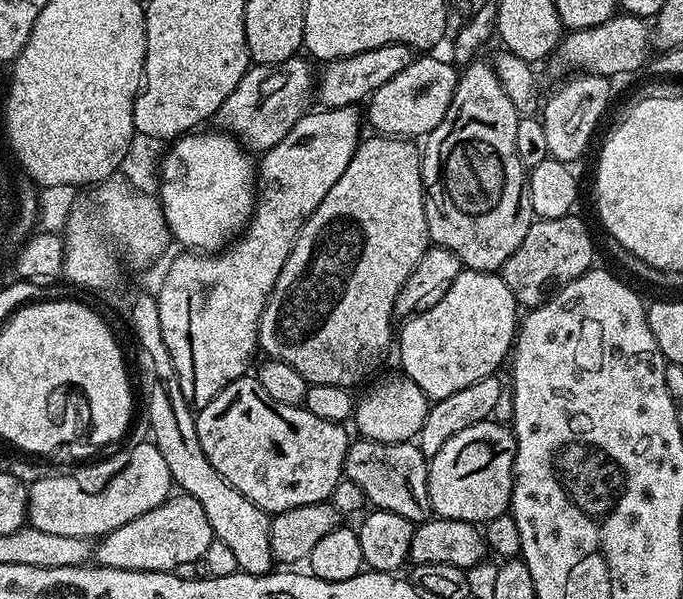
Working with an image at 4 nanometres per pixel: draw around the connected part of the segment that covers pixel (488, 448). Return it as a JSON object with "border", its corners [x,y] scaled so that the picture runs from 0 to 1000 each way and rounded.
{"border":[[[719,698],[700,705],[694,711],[682,711],[682,718],[676,718],[676,725],[665,725],[665,731],[659,731],[659,738],[653,738],[653,745],[647,745],[647,751],[641,751],[641,758],[631,761],[627,771],[627,838],[631,853],[637,856],[646,868],[675,868],[684,875],[707,878],[714,870],[739,860],[745,853],[750,840],[750,780],[755,770],[755,726],[751,725],[744,708],[732,708]]]}

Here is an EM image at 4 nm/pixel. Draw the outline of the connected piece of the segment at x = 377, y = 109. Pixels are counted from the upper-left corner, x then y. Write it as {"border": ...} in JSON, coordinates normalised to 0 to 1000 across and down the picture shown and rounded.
{"border":[[[615,90],[565,144],[553,144],[553,150],[537,169],[536,200],[545,205],[543,219],[558,227],[584,227],[587,230],[625,229],[628,220],[647,204],[659,170],[665,164],[671,120],[654,100],[643,100],[638,90]]]}

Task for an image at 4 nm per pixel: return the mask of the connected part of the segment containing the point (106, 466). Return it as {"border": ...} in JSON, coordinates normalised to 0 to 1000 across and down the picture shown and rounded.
{"border":[[[223,738],[199,741],[160,768],[146,768],[130,781],[123,781],[117,795],[81,795],[72,791],[60,801],[48,801],[40,810],[41,865],[40,873],[56,885],[67,885],[67,891],[91,891],[97,898],[145,898],[173,885],[173,878],[184,878],[196,865],[225,851],[237,836],[253,826],[255,806],[249,783],[237,756]]]}

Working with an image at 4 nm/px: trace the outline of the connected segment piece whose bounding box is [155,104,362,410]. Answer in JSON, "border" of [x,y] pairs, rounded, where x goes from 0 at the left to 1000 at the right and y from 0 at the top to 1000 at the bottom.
{"border":[[[508,174],[499,180],[467,185],[447,187],[441,200],[430,204],[430,217],[425,217],[425,224],[419,224],[407,244],[379,262],[375,346],[356,392],[335,406],[321,424],[258,427],[240,454],[234,491],[227,496],[231,533],[237,564],[264,633],[266,658],[283,684],[299,681],[302,671],[307,671],[307,664],[318,661],[332,641],[365,619],[363,606],[369,593],[378,588],[384,518],[401,484],[401,471],[407,457],[413,457],[413,444],[419,444],[419,431],[425,431],[425,417],[430,417],[430,404],[442,377],[454,357],[466,351],[471,331],[483,324],[483,311],[501,297],[507,277],[512,277],[512,264],[518,264],[521,245],[527,242],[530,187],[526,179]]]}

